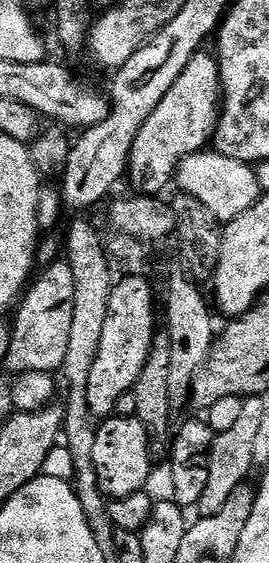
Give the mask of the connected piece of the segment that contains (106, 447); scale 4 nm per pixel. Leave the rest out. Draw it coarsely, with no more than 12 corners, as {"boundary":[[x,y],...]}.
{"boundary":[[137,415],[96,428],[92,462],[102,495],[147,487],[150,443]]}

